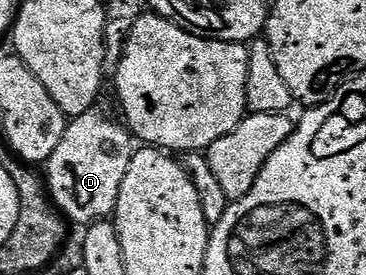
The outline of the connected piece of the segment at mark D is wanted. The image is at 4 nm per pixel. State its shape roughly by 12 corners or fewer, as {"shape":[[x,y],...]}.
{"shape":[[70,118],[45,162],[79,227],[114,214],[133,156],[126,124]]}

